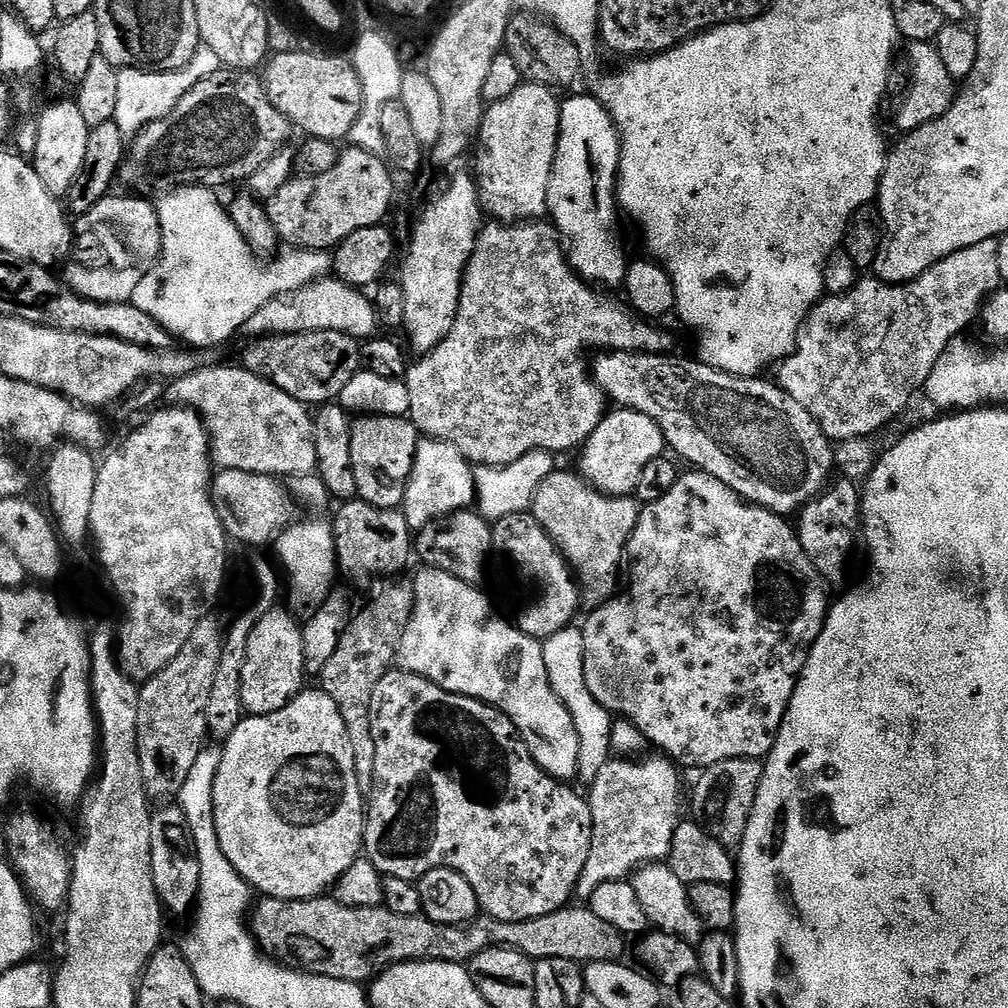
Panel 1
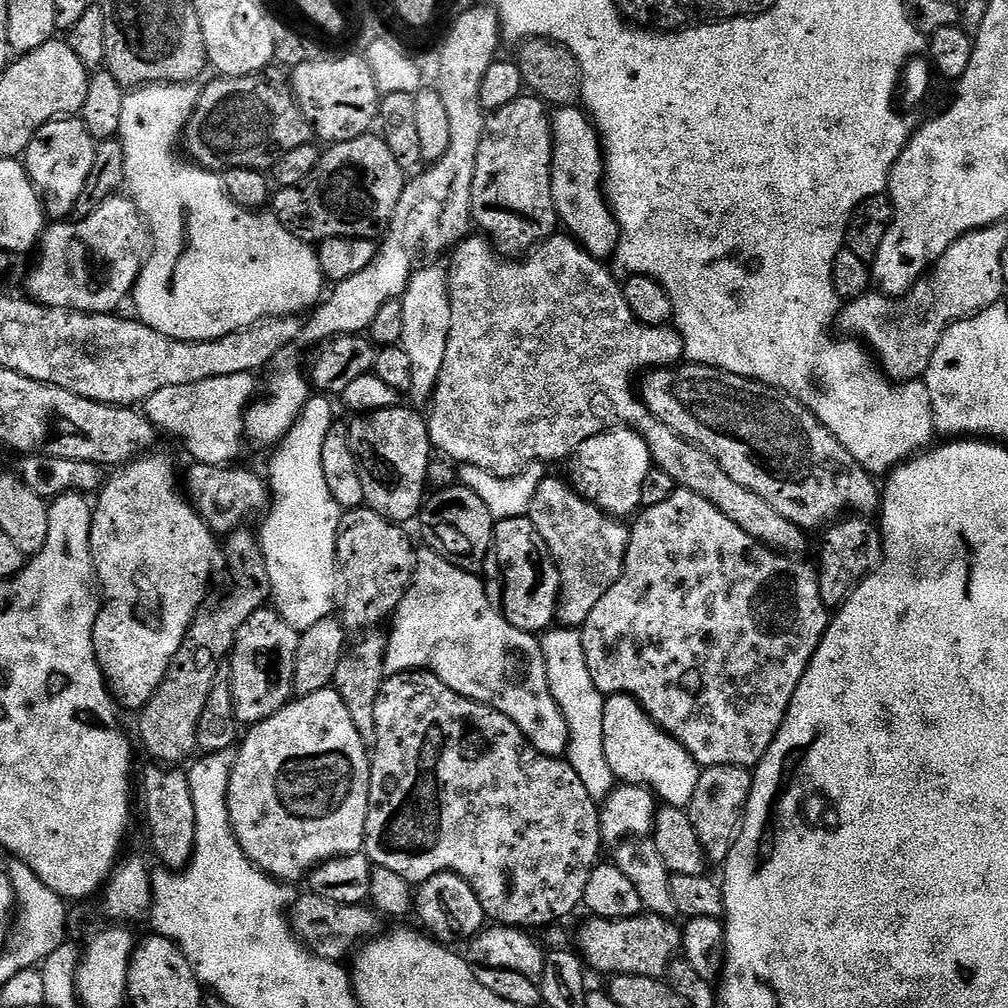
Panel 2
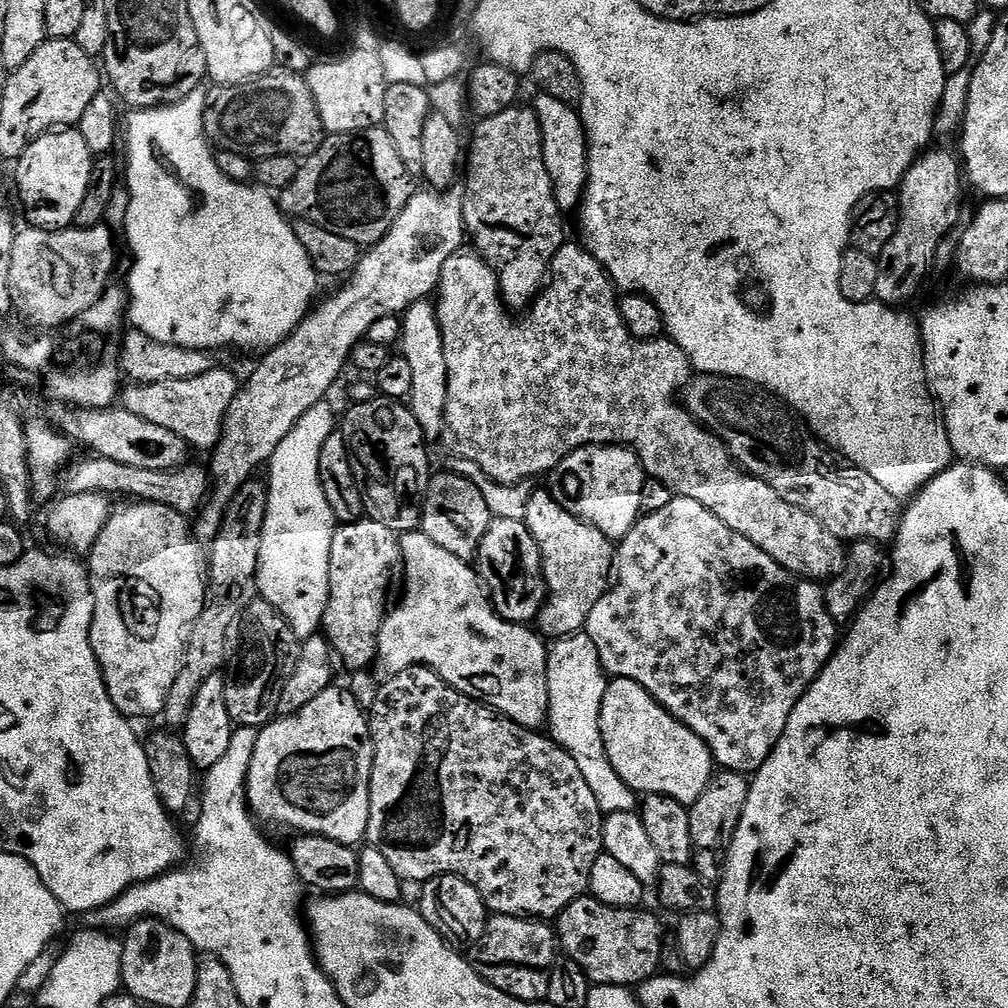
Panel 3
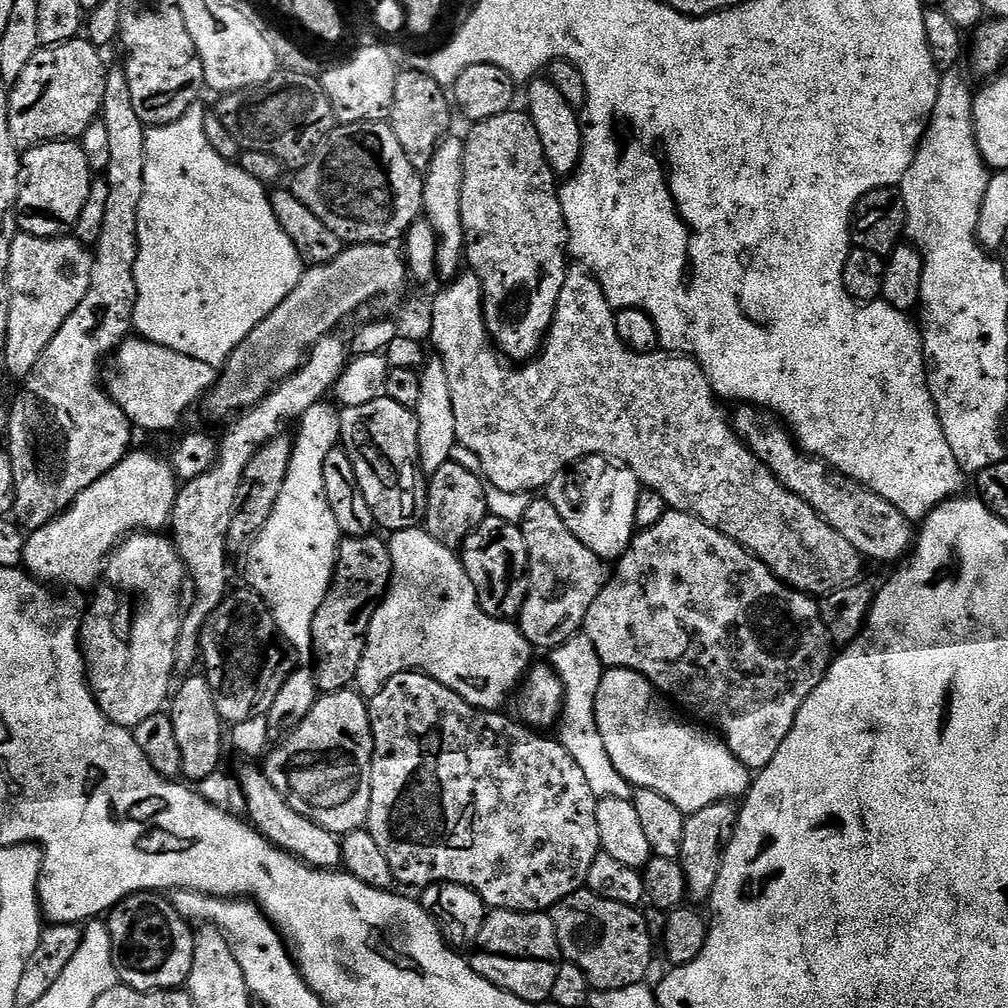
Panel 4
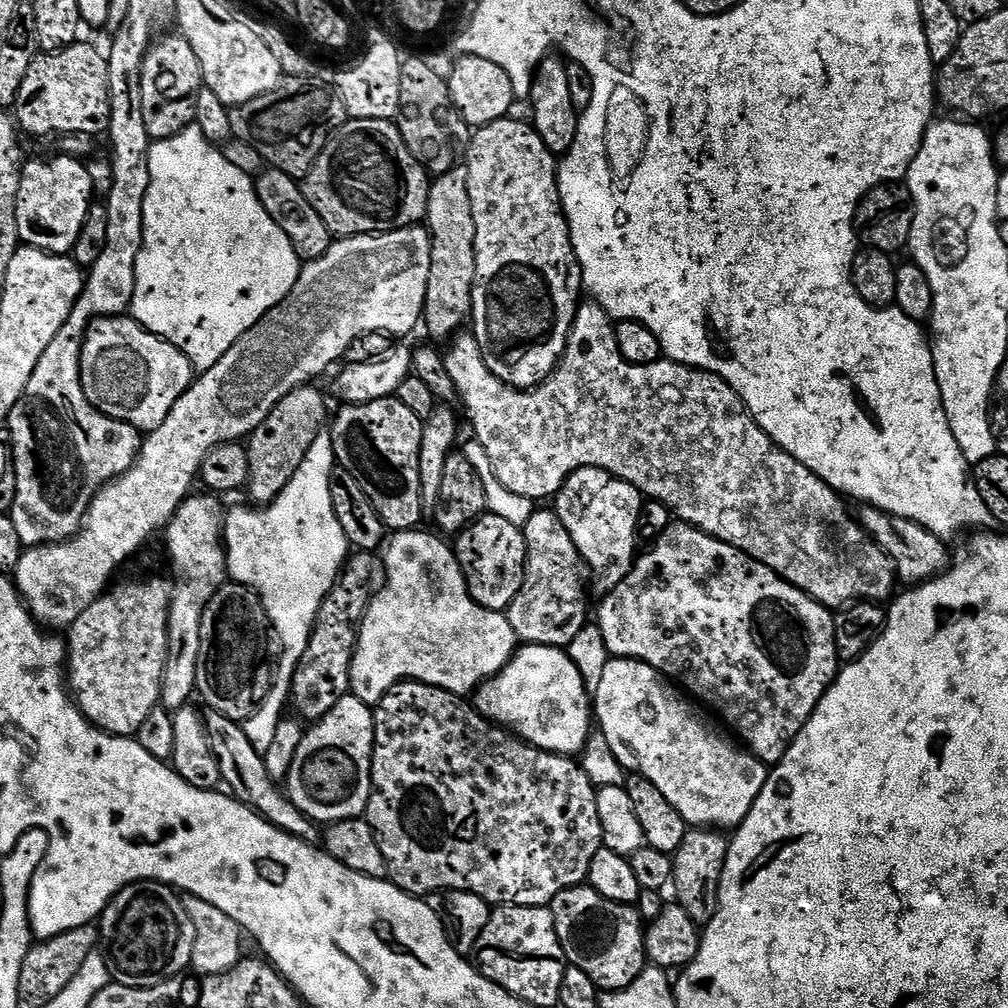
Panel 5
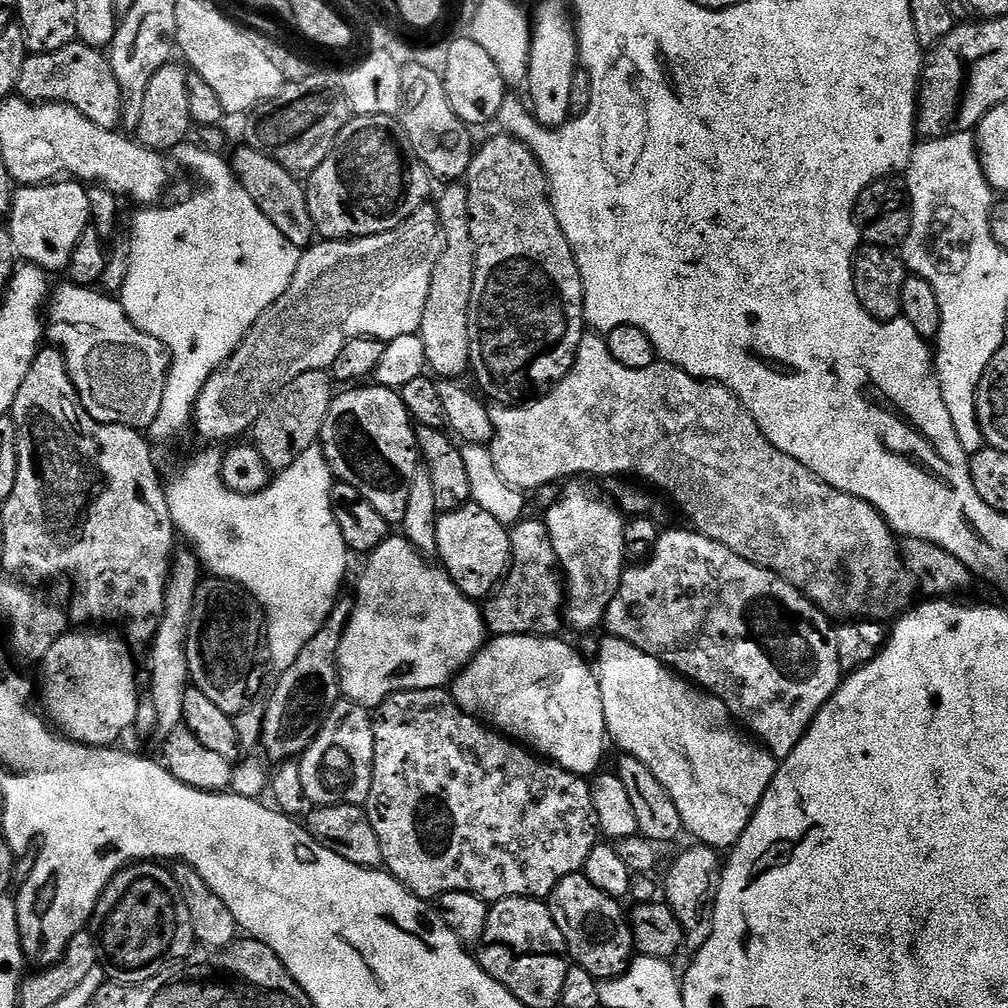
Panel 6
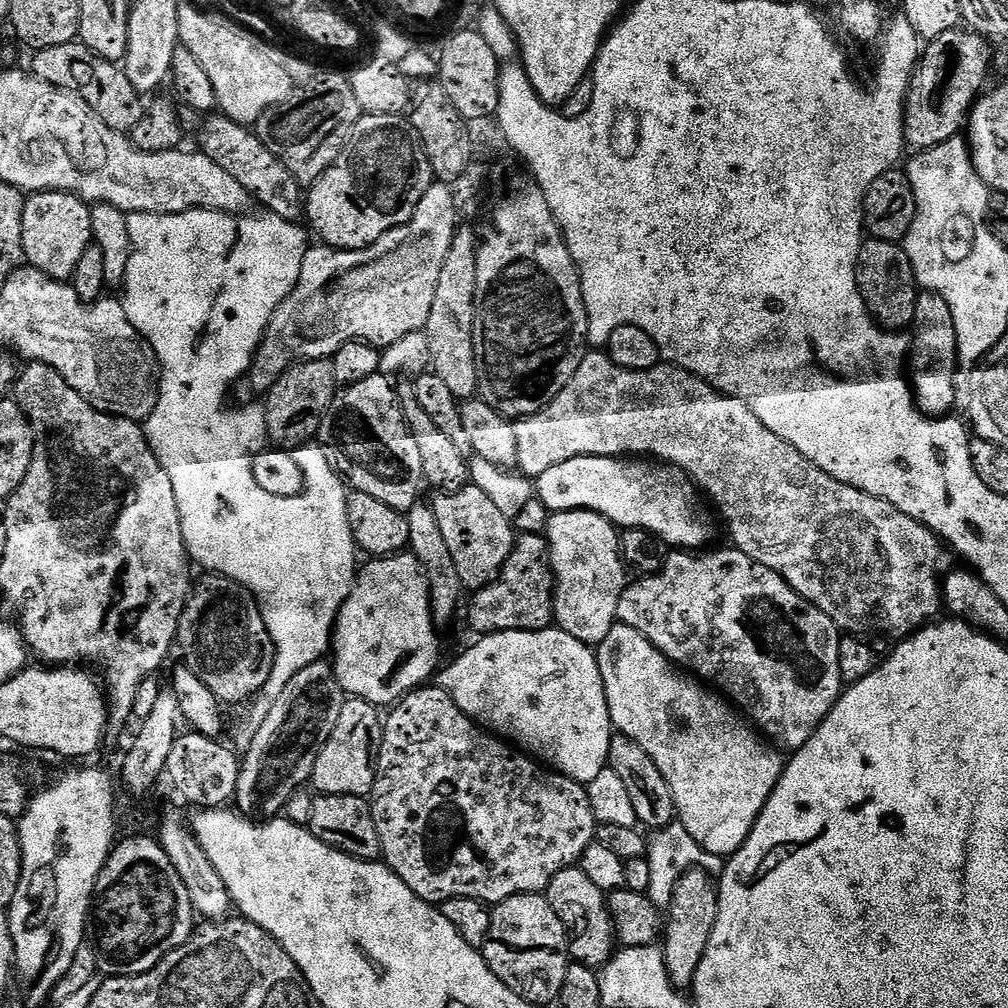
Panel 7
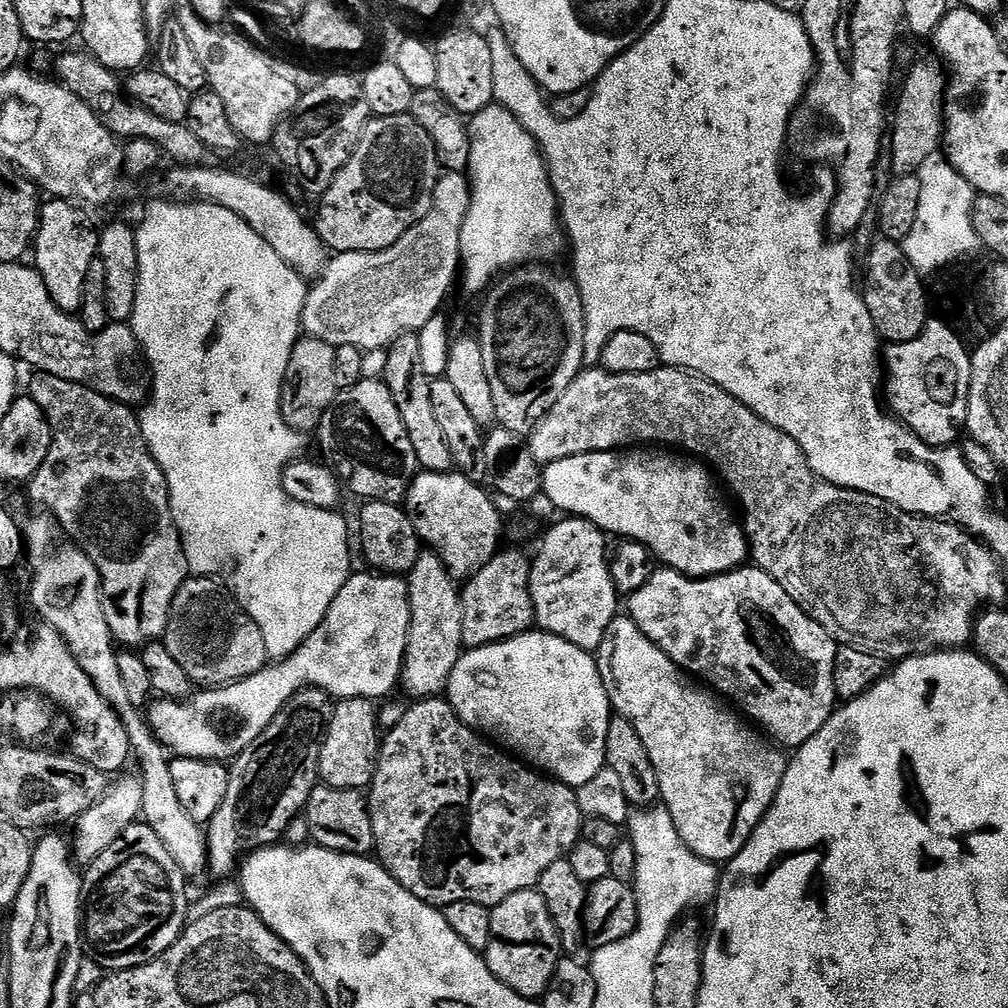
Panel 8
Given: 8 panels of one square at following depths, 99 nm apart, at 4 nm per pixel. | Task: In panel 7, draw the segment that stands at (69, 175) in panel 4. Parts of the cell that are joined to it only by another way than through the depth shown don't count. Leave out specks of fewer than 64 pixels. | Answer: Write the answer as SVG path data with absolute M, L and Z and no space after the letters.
M33 192L24 201L22 246L24 259L51 280L71 281L82 254L93 247L92 210L69 192Z

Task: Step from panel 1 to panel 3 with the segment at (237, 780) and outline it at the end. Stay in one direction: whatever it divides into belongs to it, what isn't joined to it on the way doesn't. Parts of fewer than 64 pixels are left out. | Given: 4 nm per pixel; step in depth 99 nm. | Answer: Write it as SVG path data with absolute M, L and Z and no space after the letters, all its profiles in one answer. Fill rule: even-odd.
M331 686L318 694L308 705L304 706L292 716L281 716L273 719L272 723L259 729L256 745L254 746L254 758L250 758L250 770L248 771L248 806L257 821L261 825L277 824L280 828L293 828L293 833L305 836L325 836L334 842L342 842L353 846L359 845L367 837L368 823L370 822L370 782L372 781L372 767L374 766L374 746L372 745L372 729L369 717L365 709L360 707L351 691ZM279 792L282 792L288 800L288 804L280 804Z

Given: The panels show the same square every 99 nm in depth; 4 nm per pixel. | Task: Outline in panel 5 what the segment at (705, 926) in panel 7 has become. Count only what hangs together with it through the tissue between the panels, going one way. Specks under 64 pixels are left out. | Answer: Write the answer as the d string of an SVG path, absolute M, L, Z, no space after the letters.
M693 827L682 838L682 846L672 856L676 900L698 926L706 926L720 907L720 879L730 840L723 831Z

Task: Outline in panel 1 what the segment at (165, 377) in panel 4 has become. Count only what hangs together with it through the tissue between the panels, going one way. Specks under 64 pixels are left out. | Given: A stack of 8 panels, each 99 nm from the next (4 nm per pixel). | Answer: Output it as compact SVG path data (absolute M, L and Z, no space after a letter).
M239 366L199 368L194 374L186 374L186 378L171 381L166 388L166 400L172 406L180 405L194 409L204 420L208 431L208 444L212 447L212 463L217 469L246 470L277 478L311 476L316 472L313 413L309 405L290 398L290 394L258 378L258 374L250 374L250 370Z

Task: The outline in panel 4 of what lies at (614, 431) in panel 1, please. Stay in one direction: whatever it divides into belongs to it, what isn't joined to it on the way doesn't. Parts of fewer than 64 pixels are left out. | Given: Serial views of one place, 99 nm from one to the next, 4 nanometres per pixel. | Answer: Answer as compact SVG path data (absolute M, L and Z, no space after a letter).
M586 456L552 479L546 489L546 499L554 506L554 510L558 510L562 522L566 522L578 542L590 546L590 550L594 550L594 554L598 554L601 560L616 562L632 544L632 537L637 531L636 507L641 491L642 485L634 470L630 470L619 460L609 460L606 456Z

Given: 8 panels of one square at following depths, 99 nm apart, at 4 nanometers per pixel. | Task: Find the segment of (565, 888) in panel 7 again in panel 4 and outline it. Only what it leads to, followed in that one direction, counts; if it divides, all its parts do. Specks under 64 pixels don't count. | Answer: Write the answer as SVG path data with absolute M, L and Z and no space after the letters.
M585 886L562 898L550 909L550 915L563 959L578 966L593 989L618 990L645 983L644 975L652 968L654 937L639 907L610 902Z

